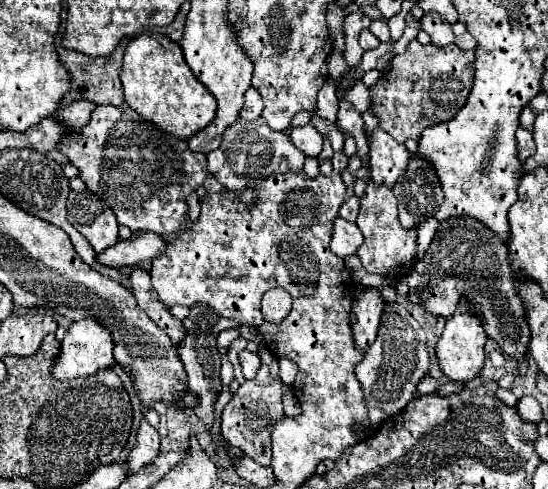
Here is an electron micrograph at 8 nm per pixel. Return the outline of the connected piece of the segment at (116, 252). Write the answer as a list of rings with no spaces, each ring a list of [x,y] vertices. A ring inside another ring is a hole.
[[[133,232],[129,240],[119,240],[115,246],[99,252],[95,260],[109,268],[127,268],[143,260],[153,260],[155,254],[161,254],[165,240],[159,234],[151,232]]]

